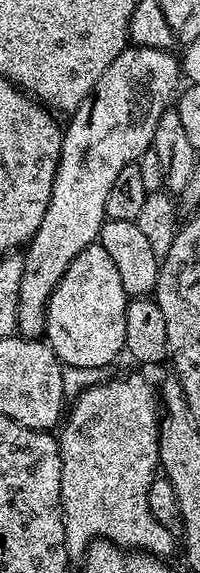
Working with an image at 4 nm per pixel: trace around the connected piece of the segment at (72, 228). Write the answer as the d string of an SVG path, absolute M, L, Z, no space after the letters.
M142 45L127 47L103 71L99 83L85 100L68 118L61 139L61 158L57 164L55 183L51 187L51 203L39 223L39 231L29 240L23 256L23 279L19 285L19 315L17 316L17 333L26 338L40 338L45 331L45 308L49 306L51 295L63 279L67 267L87 246L94 244L101 236L101 225L106 221L105 208L107 194L119 176L123 167L134 164L147 152L153 143L155 127L163 113L174 104L182 84L183 74L180 60L170 50L152 49Z

